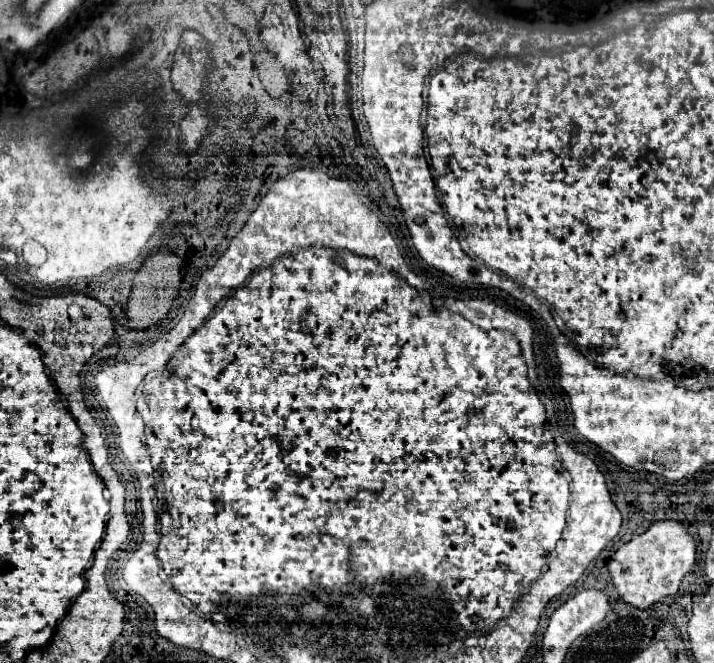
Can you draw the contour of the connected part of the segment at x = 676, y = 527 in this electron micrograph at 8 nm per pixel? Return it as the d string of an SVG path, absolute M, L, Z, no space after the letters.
M655 521L645 533L621 545L611 557L609 573L619 591L619 597L633 607L647 609L663 597L675 593L679 589L681 579L685 577L685 573L691 571L695 563L695 551L695 539L681 521Z

